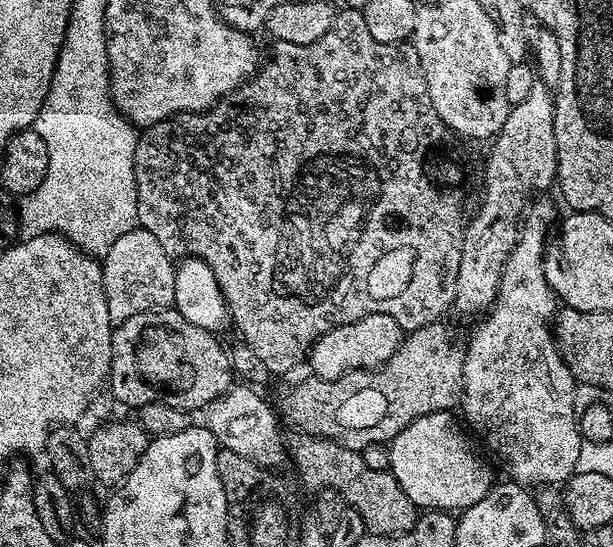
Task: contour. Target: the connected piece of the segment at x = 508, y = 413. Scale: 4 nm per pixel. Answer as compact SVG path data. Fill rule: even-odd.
M535 202L523 215L516 243L504 265L496 303L487 311L485 322L473 332L464 350L462 411L463 421L472 425L471 433L476 433L500 457L515 481L528 488L548 488L556 484L552 482L567 482L576 473L582 439L575 406L578 383L560 357L560 347L556 344L552 325L558 313L558 299L544 271L548 229L552 221L553 226L557 221L556 210L548 202Z

